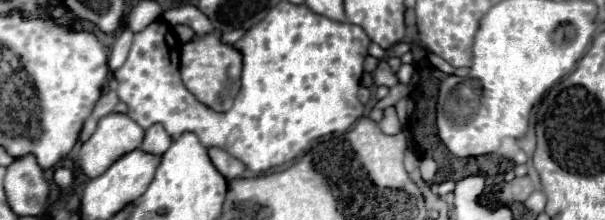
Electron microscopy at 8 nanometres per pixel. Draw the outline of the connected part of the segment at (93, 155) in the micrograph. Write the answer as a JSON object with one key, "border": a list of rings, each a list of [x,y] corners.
{"border":[[[110,113],[98,121],[94,135],[82,143],[78,165],[86,177],[102,175],[116,159],[142,145],[144,129],[128,115]]]}

